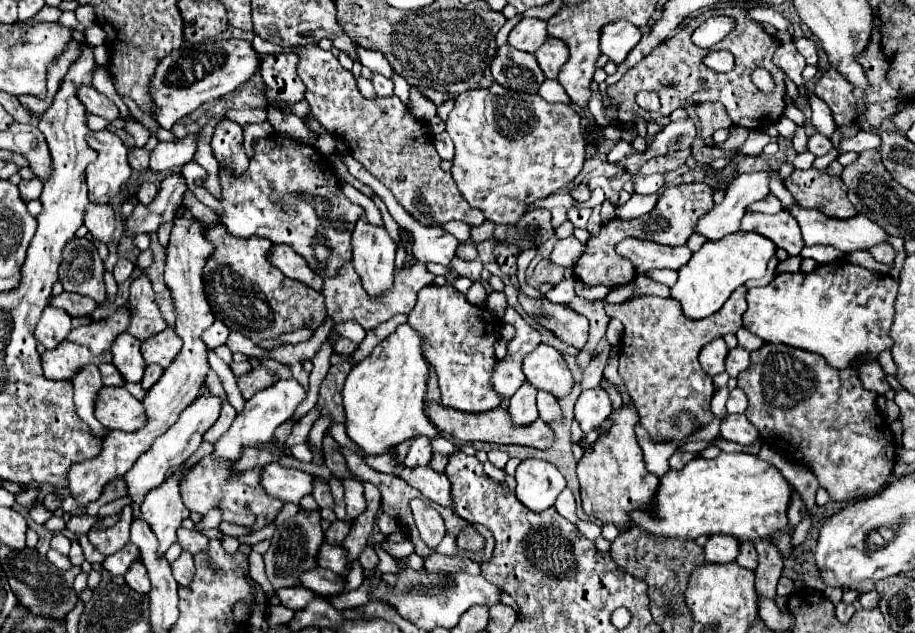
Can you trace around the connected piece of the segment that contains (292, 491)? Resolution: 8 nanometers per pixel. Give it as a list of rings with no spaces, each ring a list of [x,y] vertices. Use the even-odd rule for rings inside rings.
[[[270,463],[262,469],[260,483],[268,495],[278,497],[284,503],[298,505],[304,495],[312,493],[312,475],[298,469],[282,467],[278,463]]]

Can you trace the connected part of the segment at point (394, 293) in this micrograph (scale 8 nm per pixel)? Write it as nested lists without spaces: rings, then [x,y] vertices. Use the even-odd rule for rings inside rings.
[[[346,263],[340,273],[334,277],[334,279],[324,279],[324,285],[322,285],[322,295],[326,299],[326,309],[328,309],[328,315],[332,319],[334,325],[338,323],[344,323],[344,321],[356,321],[358,325],[362,325],[366,331],[374,329],[376,325],[392,319],[396,313],[410,313],[414,303],[416,303],[416,295],[422,287],[430,285],[434,281],[434,275],[426,269],[424,263],[414,263],[410,267],[402,267],[400,271],[394,273],[394,285],[390,291],[386,291],[382,297],[378,299],[370,299],[366,295],[366,291],[362,289],[360,285],[360,277],[356,275],[352,263]]]

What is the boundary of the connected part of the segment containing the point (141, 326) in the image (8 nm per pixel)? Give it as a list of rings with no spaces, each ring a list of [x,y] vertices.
[[[146,277],[134,279],[130,285],[130,325],[126,331],[138,341],[146,341],[164,327],[166,323],[156,307],[150,281]]]

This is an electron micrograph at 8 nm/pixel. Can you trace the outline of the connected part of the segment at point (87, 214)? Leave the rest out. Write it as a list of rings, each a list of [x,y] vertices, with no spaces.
[[[88,203],[86,211],[84,211],[84,225],[94,239],[100,239],[100,241],[108,243],[114,229],[116,229],[116,219],[114,219],[112,207],[110,205]]]

